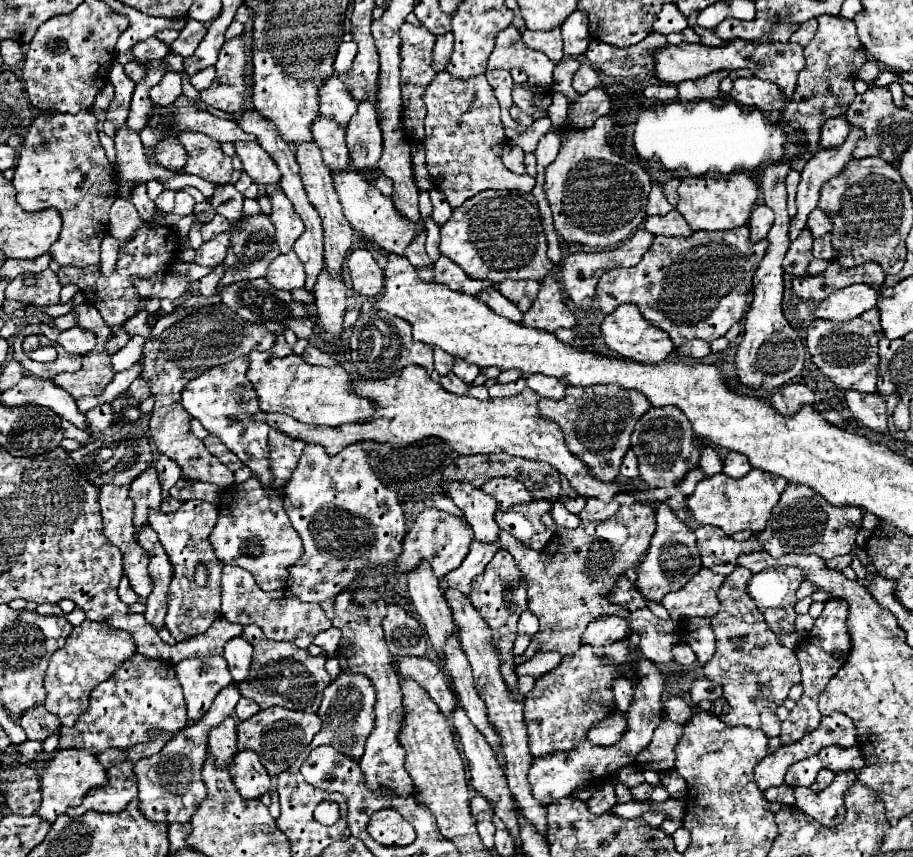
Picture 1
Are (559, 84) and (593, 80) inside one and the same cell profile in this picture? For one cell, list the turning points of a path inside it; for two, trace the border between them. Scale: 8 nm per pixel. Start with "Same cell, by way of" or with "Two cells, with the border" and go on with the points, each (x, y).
Two cells, with the border (579, 95), (576, 91), (573, 91), (572, 82), (576, 70), (580, 67), (581, 60)

